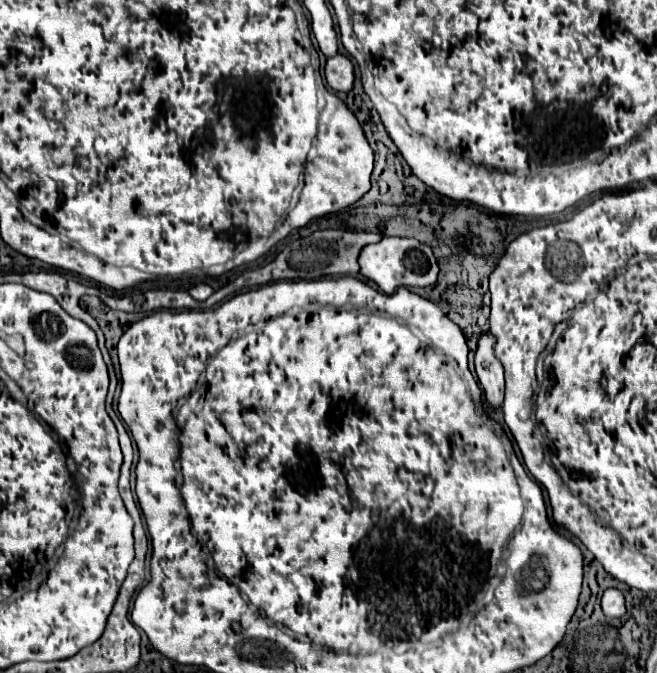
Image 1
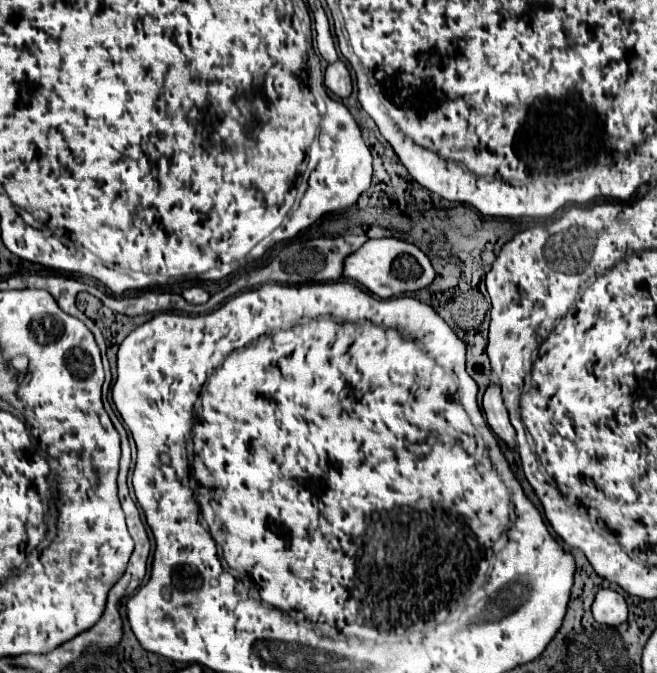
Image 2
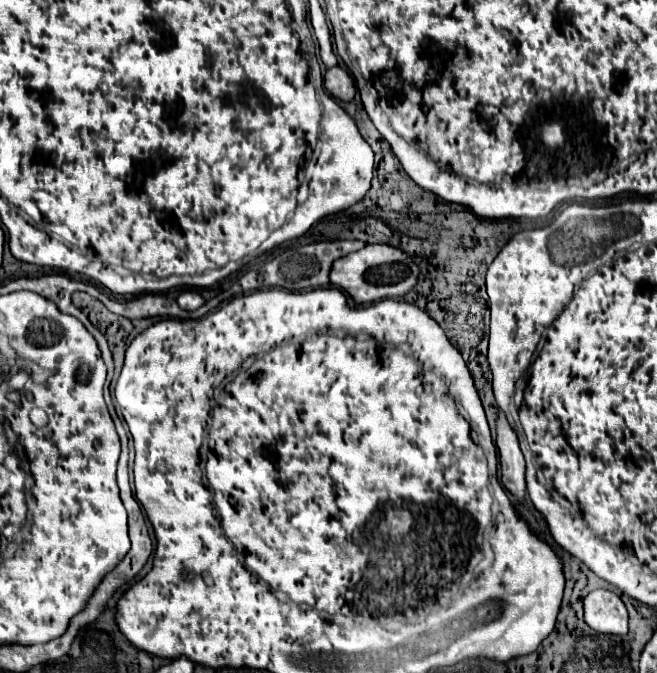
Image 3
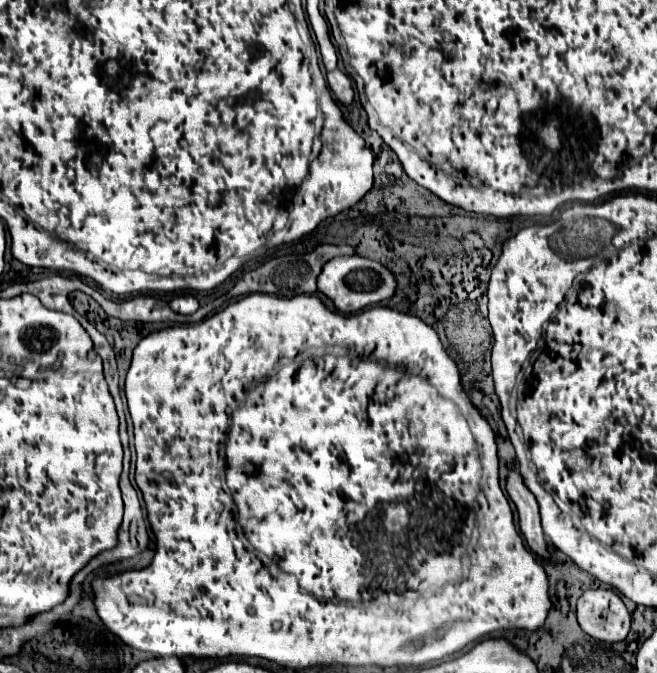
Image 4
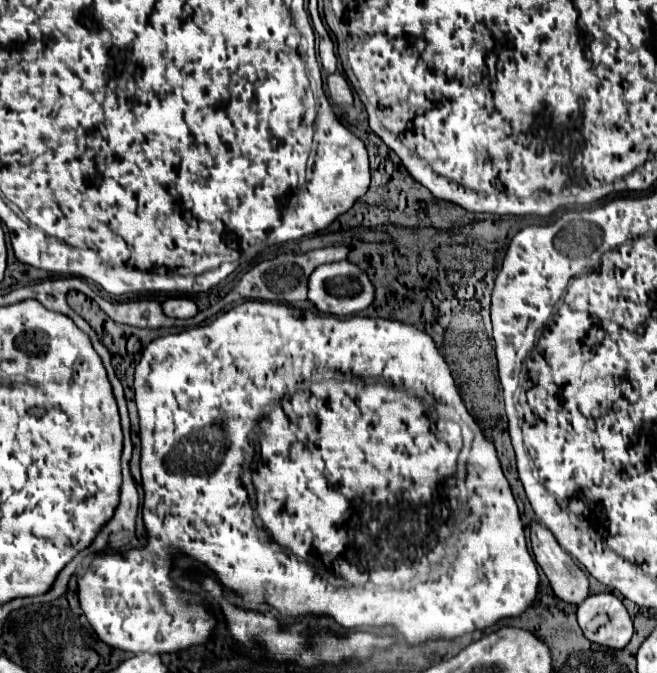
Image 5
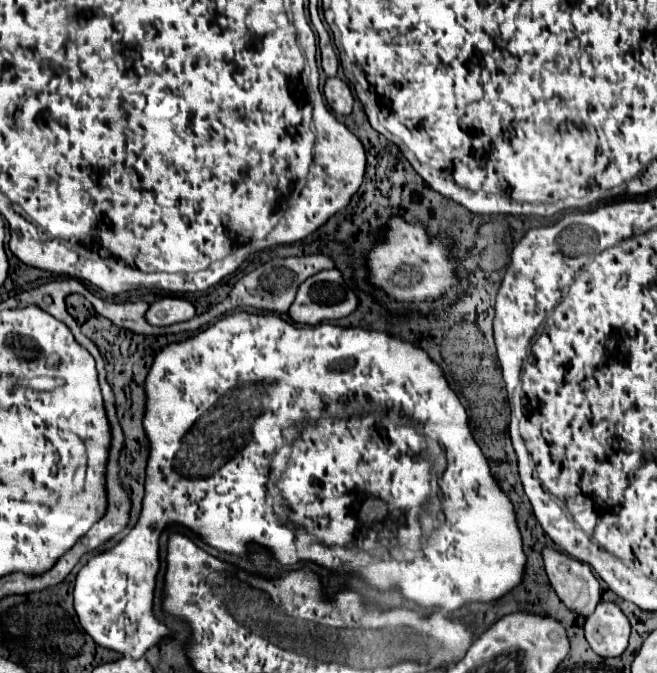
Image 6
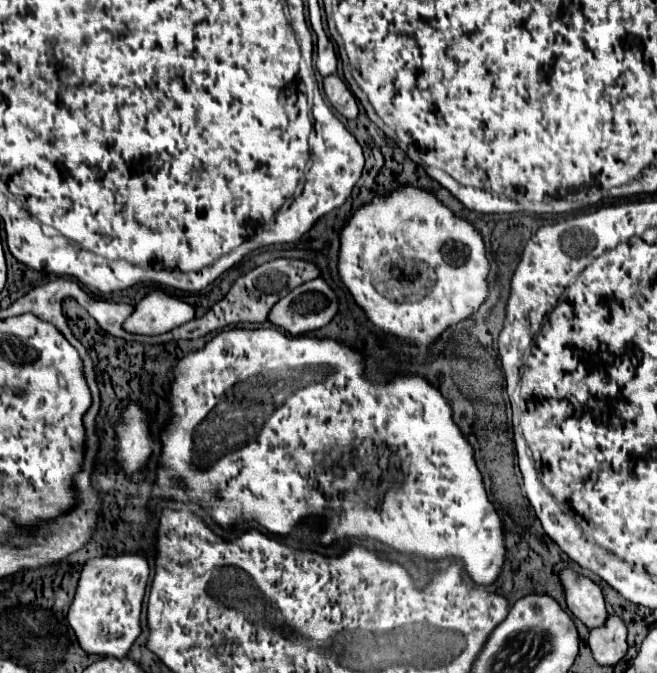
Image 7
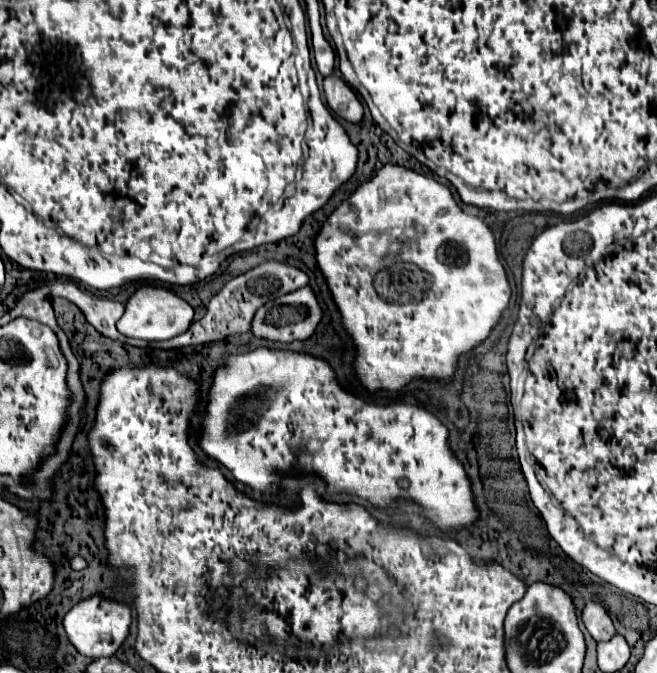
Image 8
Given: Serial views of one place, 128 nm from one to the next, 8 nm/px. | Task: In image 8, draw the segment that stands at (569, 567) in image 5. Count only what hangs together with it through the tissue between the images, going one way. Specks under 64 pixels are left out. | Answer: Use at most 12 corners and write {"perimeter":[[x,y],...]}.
{"perimeter":[[588,602],[582,622],[596,642],[610,640],[616,630],[606,610]]}

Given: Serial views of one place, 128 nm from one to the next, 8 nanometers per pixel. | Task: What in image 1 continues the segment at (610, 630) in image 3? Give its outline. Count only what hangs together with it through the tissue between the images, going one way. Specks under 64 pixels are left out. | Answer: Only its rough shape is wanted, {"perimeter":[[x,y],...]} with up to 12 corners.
{"perimeter":[[608,588],[602,596],[602,612],[608,618],[626,614],[624,594]]}

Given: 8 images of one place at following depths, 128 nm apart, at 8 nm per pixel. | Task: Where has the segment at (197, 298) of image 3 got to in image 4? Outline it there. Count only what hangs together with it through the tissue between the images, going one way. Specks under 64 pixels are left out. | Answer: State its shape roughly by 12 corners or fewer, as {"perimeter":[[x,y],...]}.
{"perimeter":[[190,294],[176,296],[170,308],[180,314],[194,314],[198,300]]}

